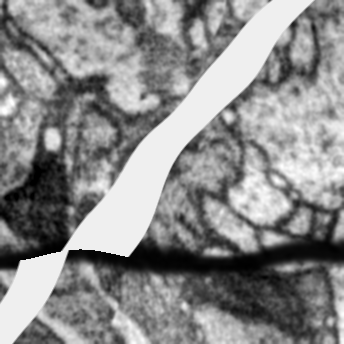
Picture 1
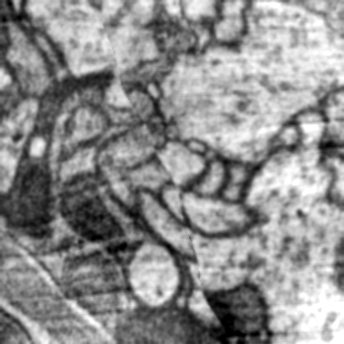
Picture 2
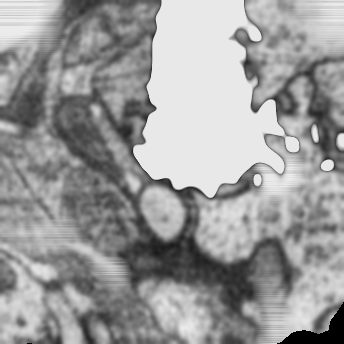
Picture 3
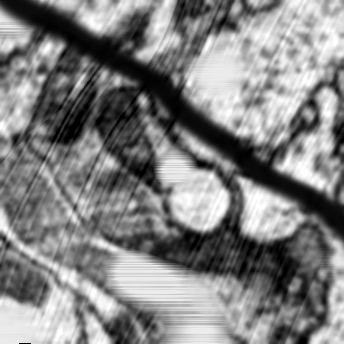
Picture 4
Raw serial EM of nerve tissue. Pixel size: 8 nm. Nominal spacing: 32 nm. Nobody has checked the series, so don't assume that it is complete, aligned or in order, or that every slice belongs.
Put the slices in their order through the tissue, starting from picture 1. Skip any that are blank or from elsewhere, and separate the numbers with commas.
1, 2, 4, 3

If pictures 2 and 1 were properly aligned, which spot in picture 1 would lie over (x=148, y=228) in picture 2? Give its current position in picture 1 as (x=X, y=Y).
(x=205, y=232)

